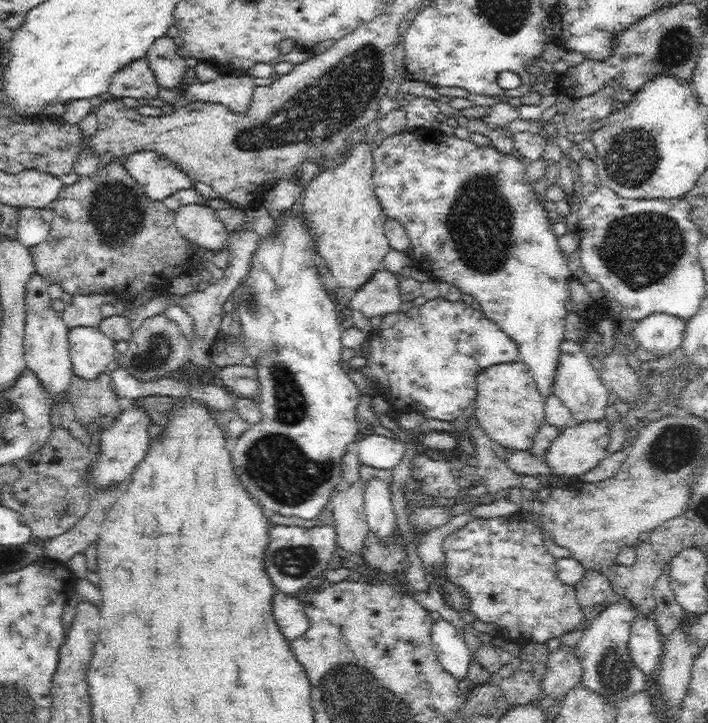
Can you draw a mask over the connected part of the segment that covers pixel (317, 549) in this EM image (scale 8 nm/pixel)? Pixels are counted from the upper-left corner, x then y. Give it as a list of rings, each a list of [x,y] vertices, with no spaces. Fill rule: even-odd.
[[[270,524],[269,543],[262,558],[264,571],[273,586],[290,595],[304,588],[313,577],[323,576],[336,545],[337,534],[332,524],[311,528]]]

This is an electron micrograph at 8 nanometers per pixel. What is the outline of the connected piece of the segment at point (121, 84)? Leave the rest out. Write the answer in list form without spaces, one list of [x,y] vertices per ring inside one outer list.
[[[148,57],[139,58],[120,69],[112,78],[109,92],[118,98],[156,98],[160,85],[150,69]]]

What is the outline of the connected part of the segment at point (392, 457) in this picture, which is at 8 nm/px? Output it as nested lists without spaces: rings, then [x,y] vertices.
[[[374,433],[356,443],[359,460],[368,466],[380,469],[393,469],[406,454],[404,441]]]

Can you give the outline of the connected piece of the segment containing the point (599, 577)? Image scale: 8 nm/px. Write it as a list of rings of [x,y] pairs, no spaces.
[[[586,570],[584,578],[575,584],[576,598],[582,608],[610,602],[615,596],[610,579],[600,571]]]

